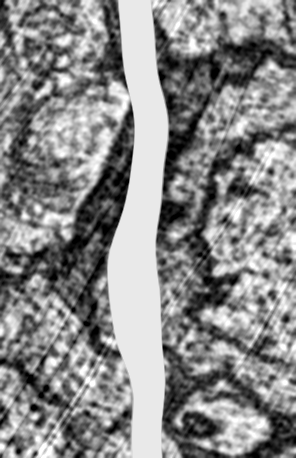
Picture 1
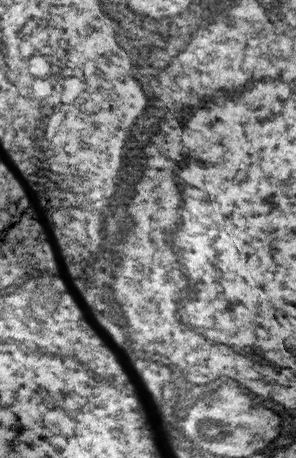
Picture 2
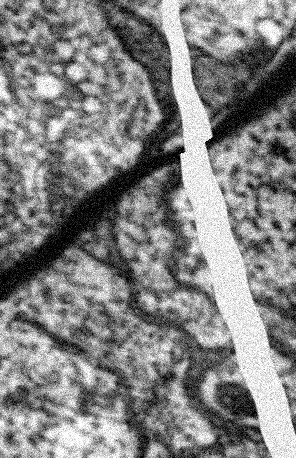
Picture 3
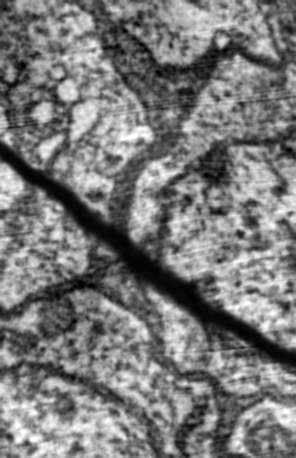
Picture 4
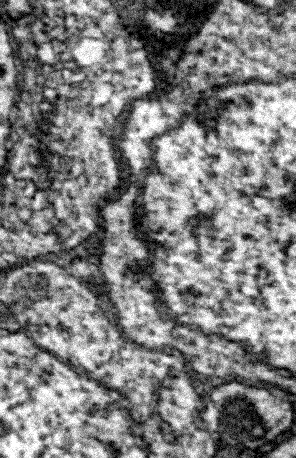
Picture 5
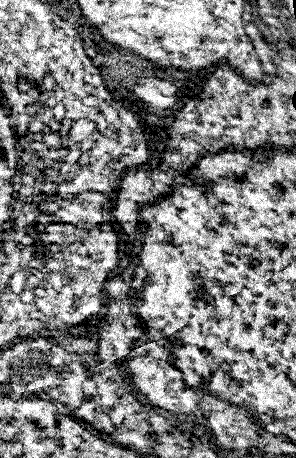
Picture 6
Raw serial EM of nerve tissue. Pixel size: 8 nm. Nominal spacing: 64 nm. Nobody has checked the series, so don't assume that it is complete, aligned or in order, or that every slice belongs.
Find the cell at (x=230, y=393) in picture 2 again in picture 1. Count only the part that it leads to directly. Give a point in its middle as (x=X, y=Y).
(x=216, y=419)

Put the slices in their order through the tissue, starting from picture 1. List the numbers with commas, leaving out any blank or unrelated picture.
1, 2, 3, 4, 5, 6

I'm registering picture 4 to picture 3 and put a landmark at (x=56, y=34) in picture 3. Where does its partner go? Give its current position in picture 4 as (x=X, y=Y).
(x=53, y=60)

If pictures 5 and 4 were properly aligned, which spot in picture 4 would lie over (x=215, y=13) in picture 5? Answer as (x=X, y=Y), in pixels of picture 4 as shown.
(x=213, y=68)

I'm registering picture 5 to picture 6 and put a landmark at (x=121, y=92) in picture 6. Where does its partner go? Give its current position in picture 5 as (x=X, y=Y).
(x=130, y=21)

